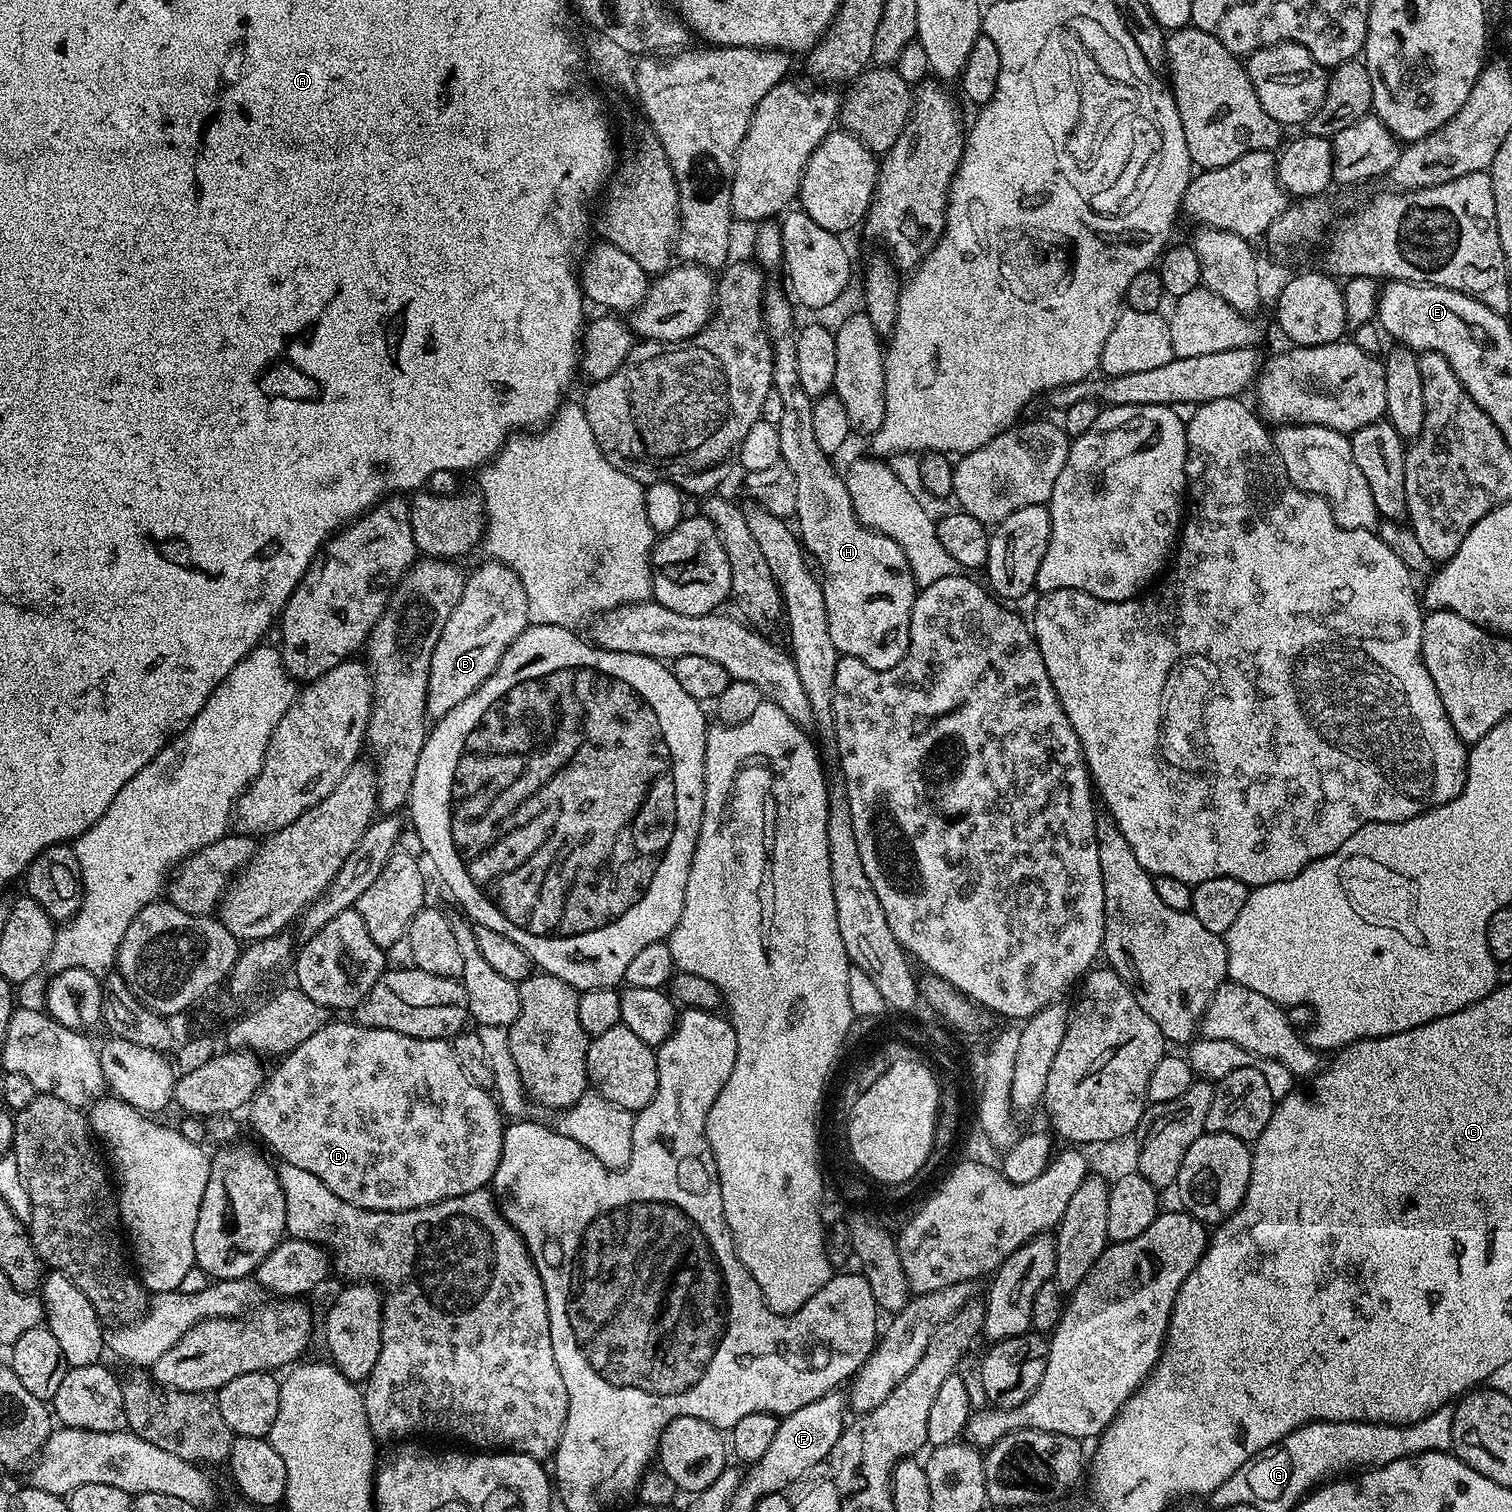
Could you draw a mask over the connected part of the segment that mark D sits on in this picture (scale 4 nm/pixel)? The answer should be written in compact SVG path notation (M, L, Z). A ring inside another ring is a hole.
M329 1022L322 1026L322 1030L318 1030L318 1034L306 1038L302 1046L288 1053L277 1064L280 1065L273 1072L271 1069L267 1073L263 1086L256 1092L252 1103L247 1105L248 1120L252 1123L253 1130L264 1139L263 1147L277 1161L298 1166L298 1170L310 1170L310 1174L314 1174L314 1178L321 1180L331 1192L338 1194L338 1198L366 1210L401 1212L430 1206L445 1198L470 1194L474 1190L488 1188L491 1185L492 1175L494 1170L498 1170L502 1154L506 1120L493 1093L487 1088L479 1088L462 1070L462 1066L458 1066L458 1058L454 1058L454 1050L448 1040L414 1038L398 1034L394 1030L367 1028L355 1022L349 1024Z

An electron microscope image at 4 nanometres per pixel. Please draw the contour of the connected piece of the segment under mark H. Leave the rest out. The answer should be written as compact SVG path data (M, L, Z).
M772 286L764 289L764 327L772 339L772 387L782 397L782 422L775 424L781 442L781 461L794 474L794 487L798 489L795 519L798 524L798 539L806 549L807 555L814 558L818 565L819 575L824 585L826 598L826 618L830 622L830 638L834 646L845 656L853 656L874 670L893 668L908 652L910 638L910 618L912 607L916 601L918 585L908 565L906 554L898 542L889 536L883 536L872 528L860 523L854 510L854 502L850 498L848 481L843 475L836 473L831 464L829 453L818 446L814 434L813 397L806 394L802 386L802 378L798 374L798 354L796 338L792 328L793 301L780 288Z

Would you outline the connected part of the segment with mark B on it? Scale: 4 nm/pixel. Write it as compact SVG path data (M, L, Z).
M495 558L487 562L489 564L474 569L465 579L462 598L450 618L446 618L438 646L434 646L428 679L428 714L433 721L454 710L458 702L470 698L470 694L494 674L502 654L506 654L514 638L530 623L526 590L522 590L518 574Z

